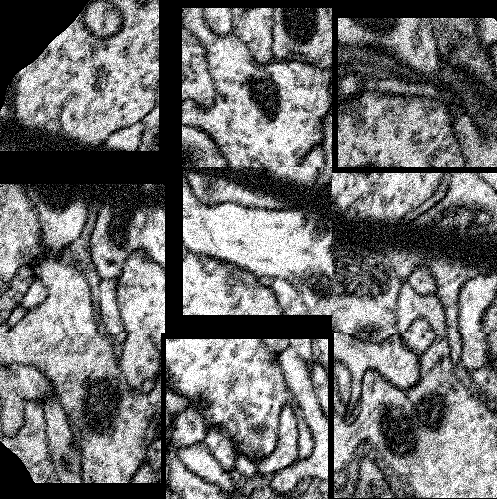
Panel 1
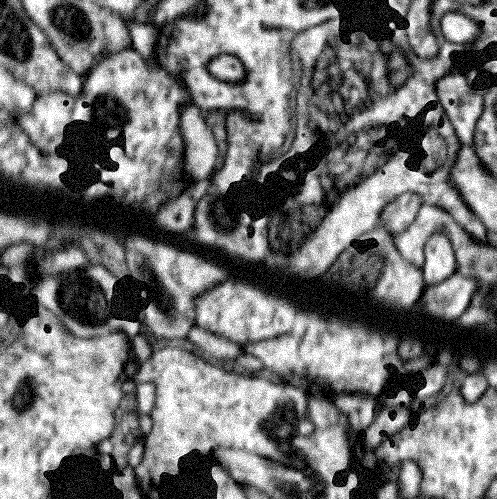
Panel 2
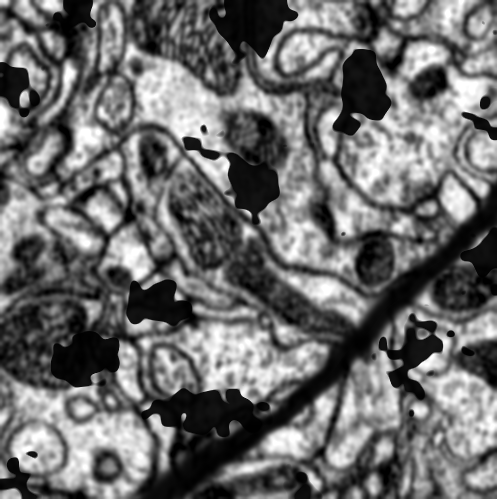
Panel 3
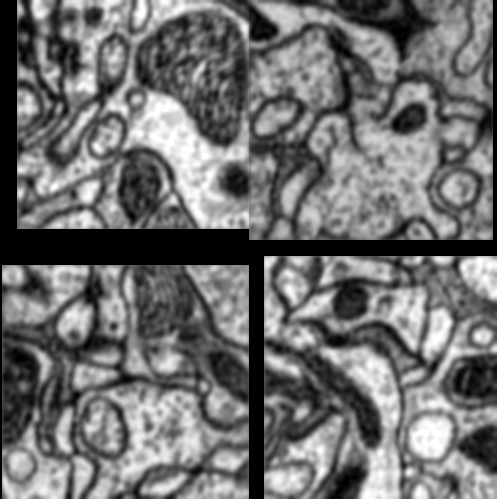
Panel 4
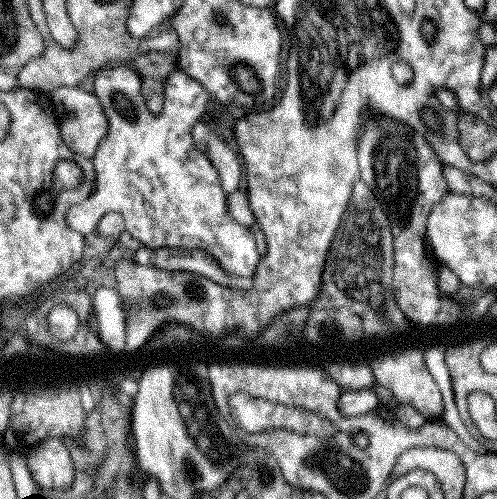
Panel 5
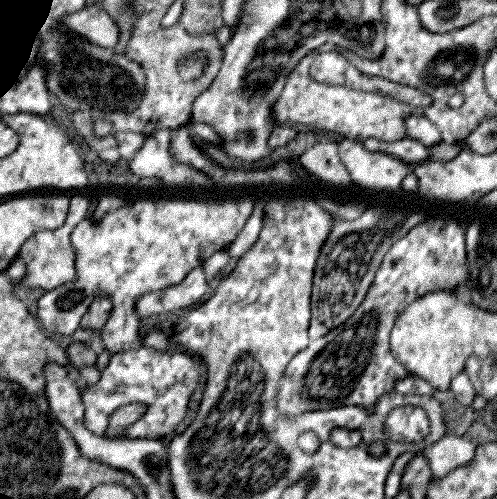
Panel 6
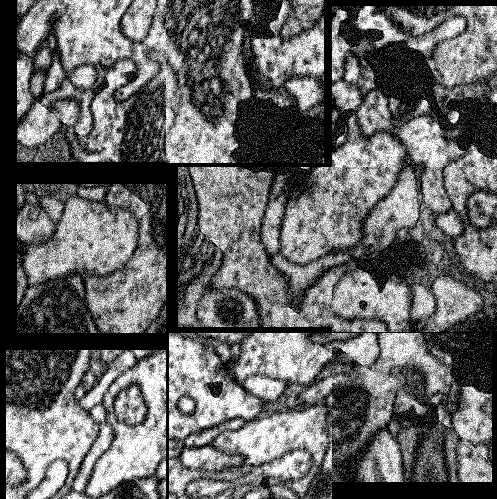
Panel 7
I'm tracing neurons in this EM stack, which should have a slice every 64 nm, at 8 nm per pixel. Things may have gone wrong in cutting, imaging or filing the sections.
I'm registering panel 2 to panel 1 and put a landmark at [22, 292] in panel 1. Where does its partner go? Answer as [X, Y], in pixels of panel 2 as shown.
[135, 400]

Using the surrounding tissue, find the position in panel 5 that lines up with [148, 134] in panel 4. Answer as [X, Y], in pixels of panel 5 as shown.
[390, 113]

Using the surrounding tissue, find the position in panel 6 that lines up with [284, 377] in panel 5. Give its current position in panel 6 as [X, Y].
[353, 113]

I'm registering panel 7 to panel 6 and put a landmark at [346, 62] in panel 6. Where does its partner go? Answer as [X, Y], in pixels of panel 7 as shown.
[282, 480]

